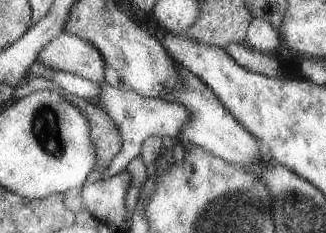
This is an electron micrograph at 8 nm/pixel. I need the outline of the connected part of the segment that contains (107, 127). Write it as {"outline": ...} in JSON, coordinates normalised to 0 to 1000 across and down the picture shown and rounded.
{"outline":[[[181,382],[181,399],[187,416],[196,416],[199,429],[218,438],[236,468],[245,468],[270,519],[273,588],[285,609],[288,652],[294,657],[291,708],[279,751],[291,768],[310,768],[307,751],[365,657],[374,627],[374,597],[359,541],[298,438],[273,421],[245,421],[209,403],[187,382]]]}

